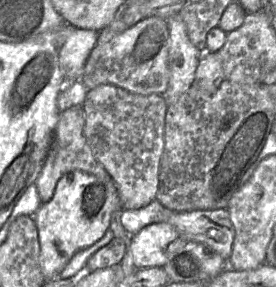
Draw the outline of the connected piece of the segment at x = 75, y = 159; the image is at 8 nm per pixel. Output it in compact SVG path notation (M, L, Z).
M81 106L72 107L59 114L53 140L48 151L45 163L38 175L35 185L42 203L51 200L55 187L61 177L73 171L81 171L92 174L101 179L111 179L103 166L95 159L83 134L85 114Z

